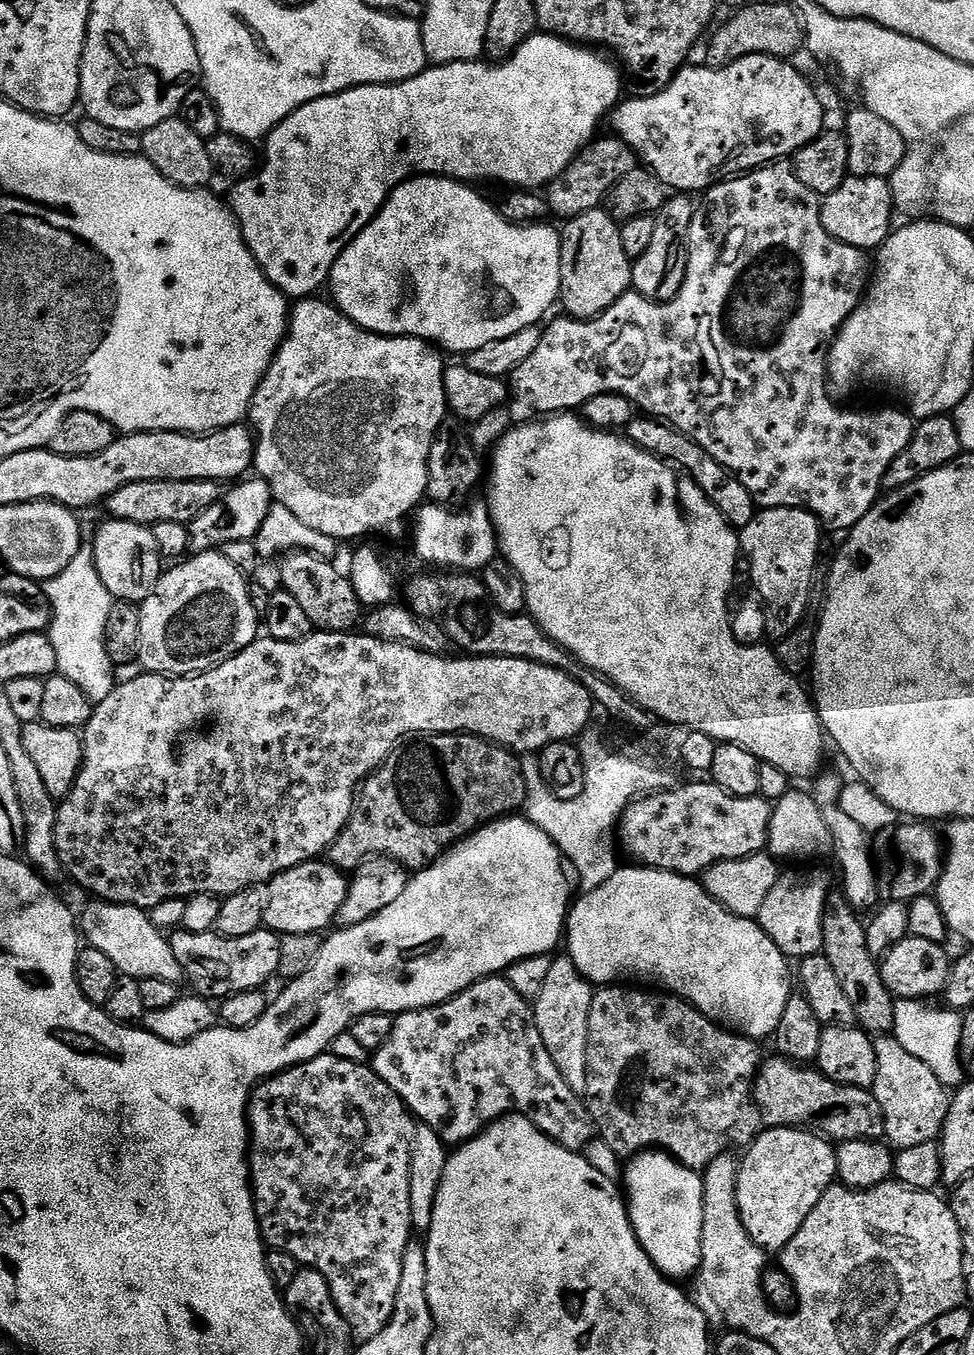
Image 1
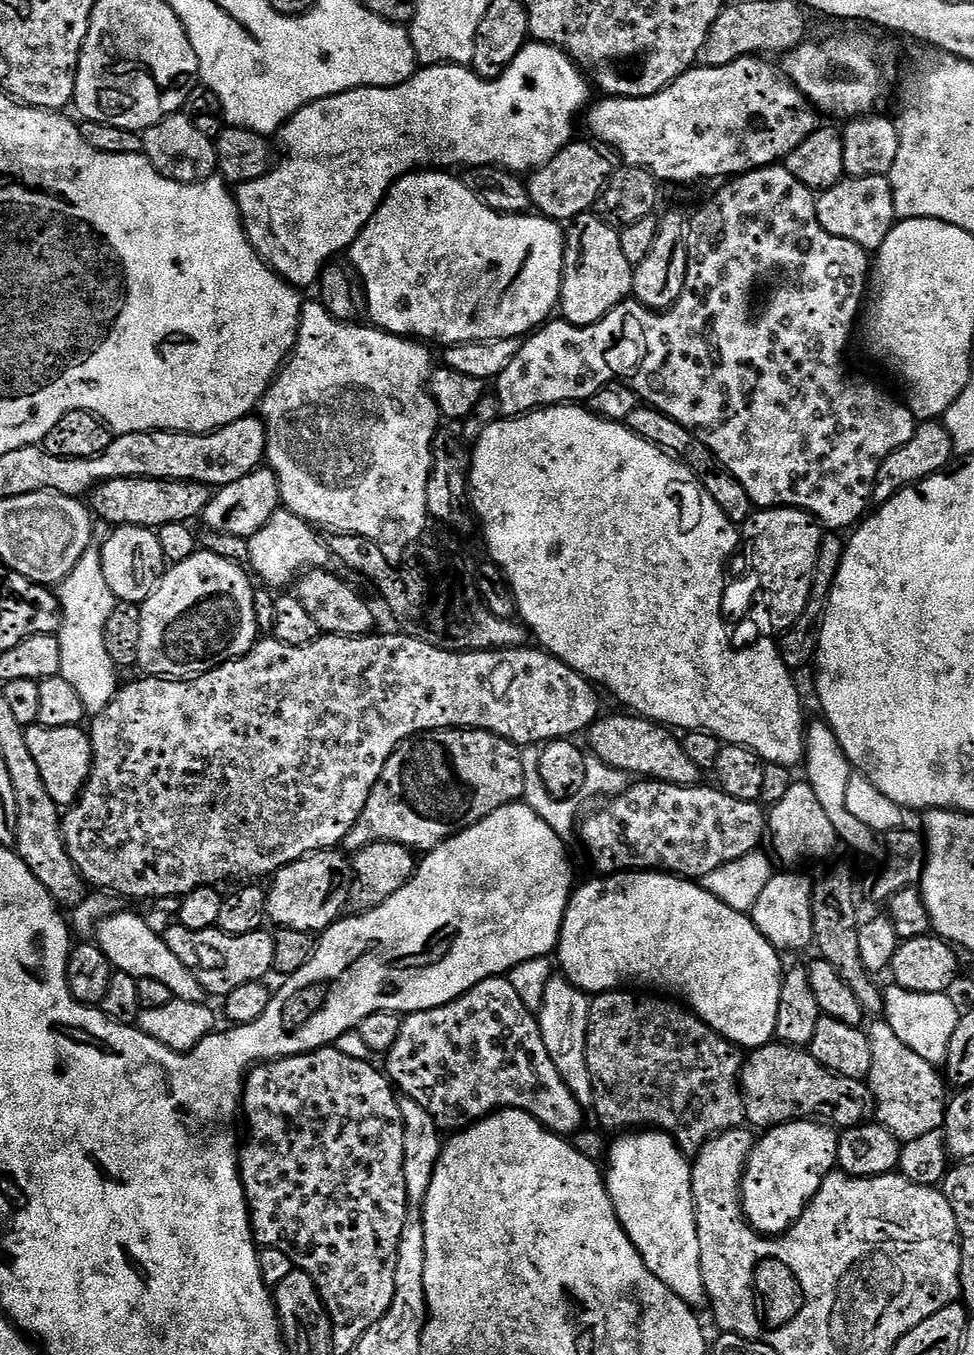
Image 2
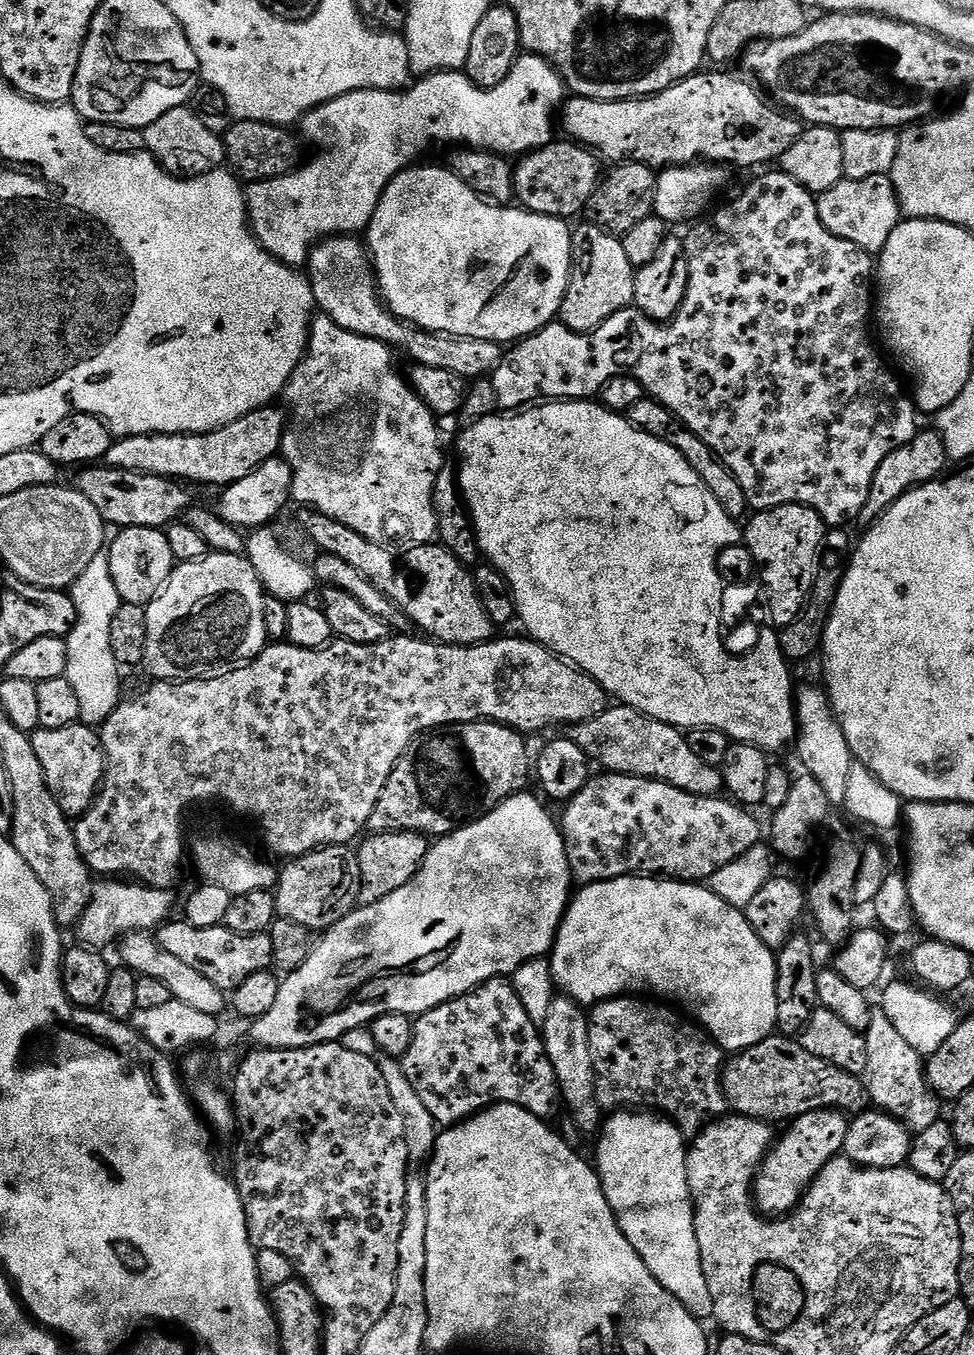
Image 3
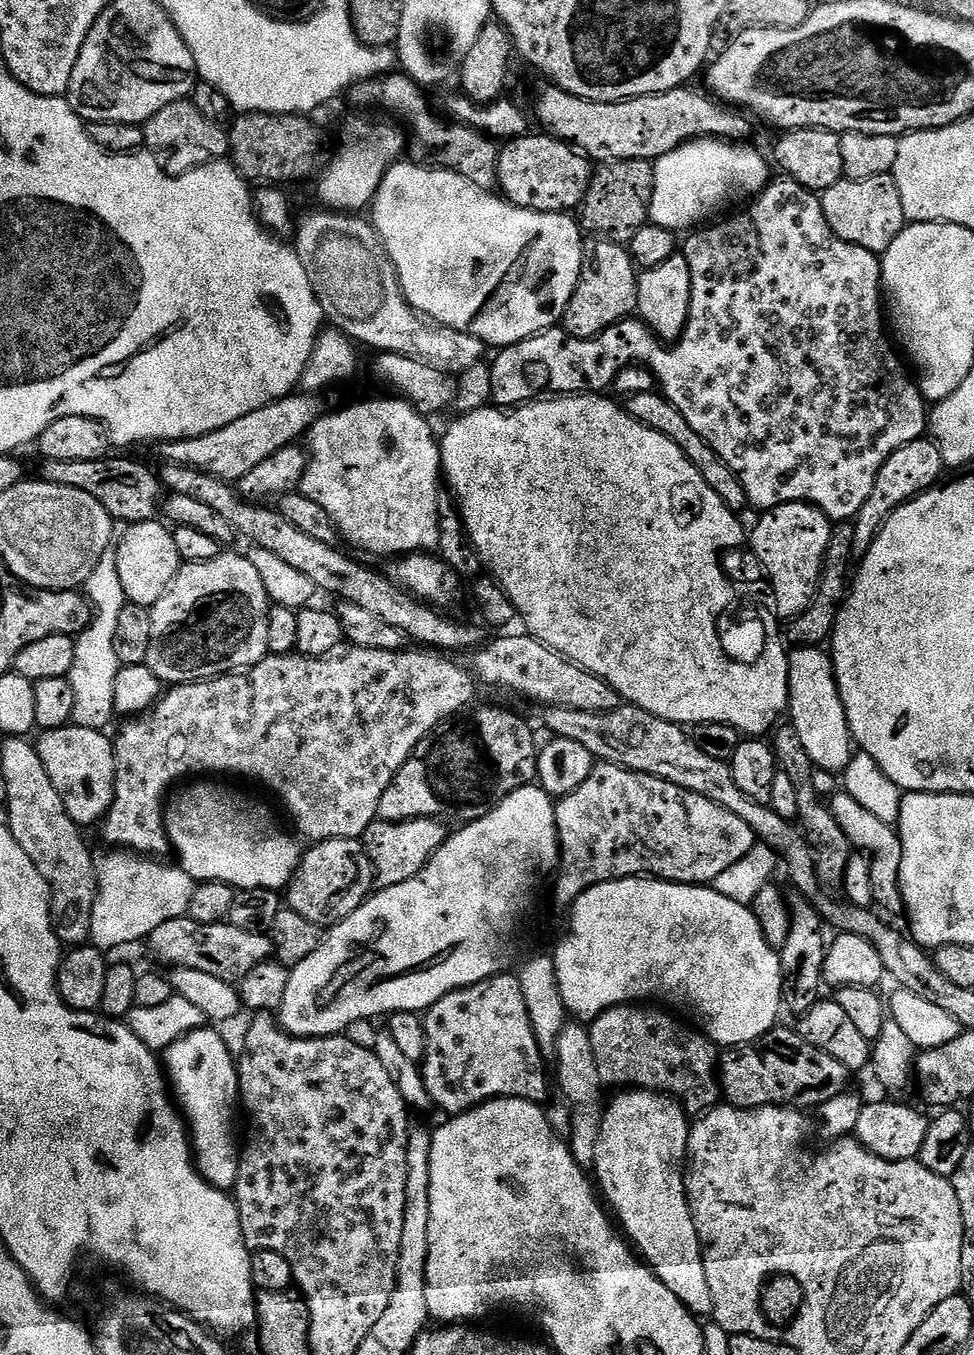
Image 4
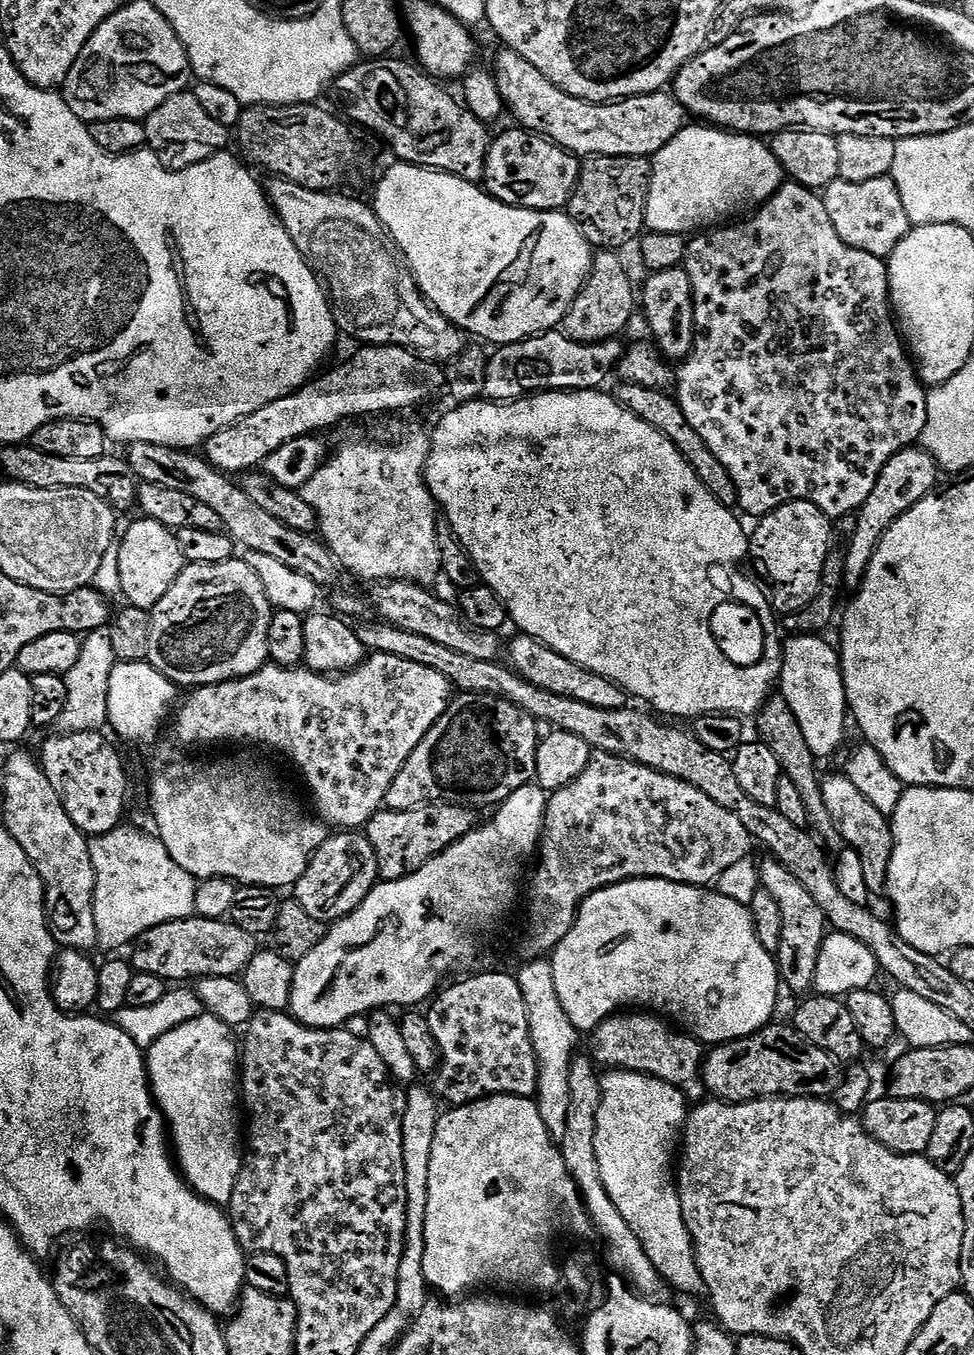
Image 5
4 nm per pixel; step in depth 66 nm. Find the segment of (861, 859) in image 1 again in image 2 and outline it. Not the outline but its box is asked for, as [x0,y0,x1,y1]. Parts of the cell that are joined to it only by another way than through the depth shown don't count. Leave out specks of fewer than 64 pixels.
[804,718,877,856]

